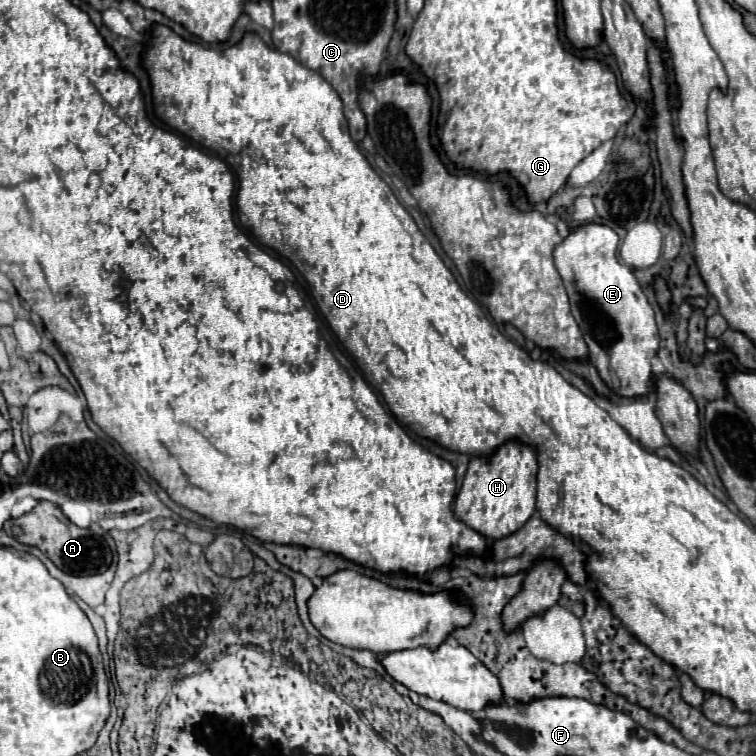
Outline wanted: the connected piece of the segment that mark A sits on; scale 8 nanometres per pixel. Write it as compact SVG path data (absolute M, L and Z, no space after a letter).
M38 502L30 512L16 520L8 520L4 524L4 532L12 534L18 542L36 546L40 548L62 572L66 574L78 574L78 576L88 576L88 574L100 574L110 566L112 554L106 542L92 534L90 530L74 526L56 504L52 502Z

